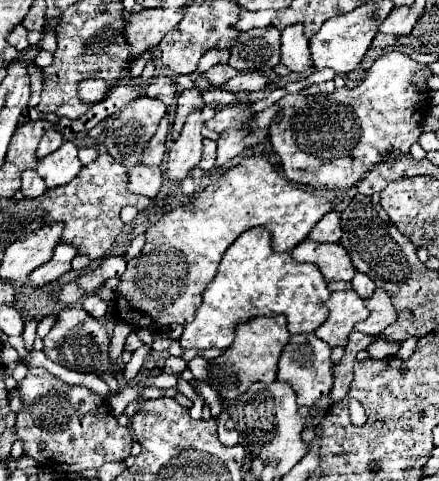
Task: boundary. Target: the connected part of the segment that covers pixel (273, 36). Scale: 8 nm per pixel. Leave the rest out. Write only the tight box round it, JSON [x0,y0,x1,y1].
[229,26,281,72]

